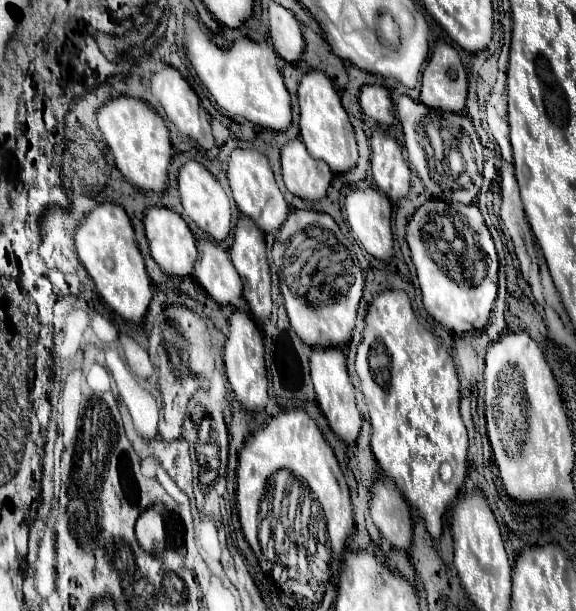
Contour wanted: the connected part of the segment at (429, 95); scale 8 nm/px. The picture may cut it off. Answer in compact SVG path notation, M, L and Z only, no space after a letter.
M437 42L431 60L423 70L419 100L427 108L463 112L467 100L467 74L457 50L447 42Z

